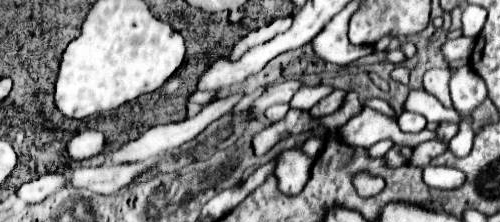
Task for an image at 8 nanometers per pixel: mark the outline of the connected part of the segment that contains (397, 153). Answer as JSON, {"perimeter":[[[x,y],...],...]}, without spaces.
{"perimeter":[[[393,146],[387,154],[385,154],[385,160],[389,166],[399,166],[399,164],[405,164],[409,158],[411,158],[411,148],[401,148],[401,146]]]}

